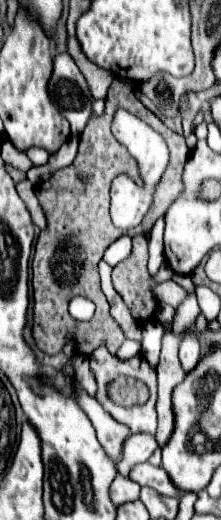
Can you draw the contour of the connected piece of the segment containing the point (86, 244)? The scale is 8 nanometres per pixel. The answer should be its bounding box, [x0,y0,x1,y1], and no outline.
[31,78,183,354]

